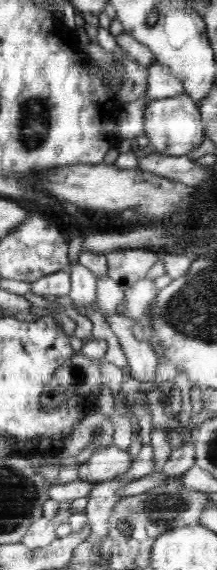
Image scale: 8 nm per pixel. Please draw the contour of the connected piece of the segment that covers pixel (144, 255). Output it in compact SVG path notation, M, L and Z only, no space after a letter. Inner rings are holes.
M119 249L106 253L107 276L125 291L137 280L146 278L148 270L155 268L160 259L159 253L149 249Z

